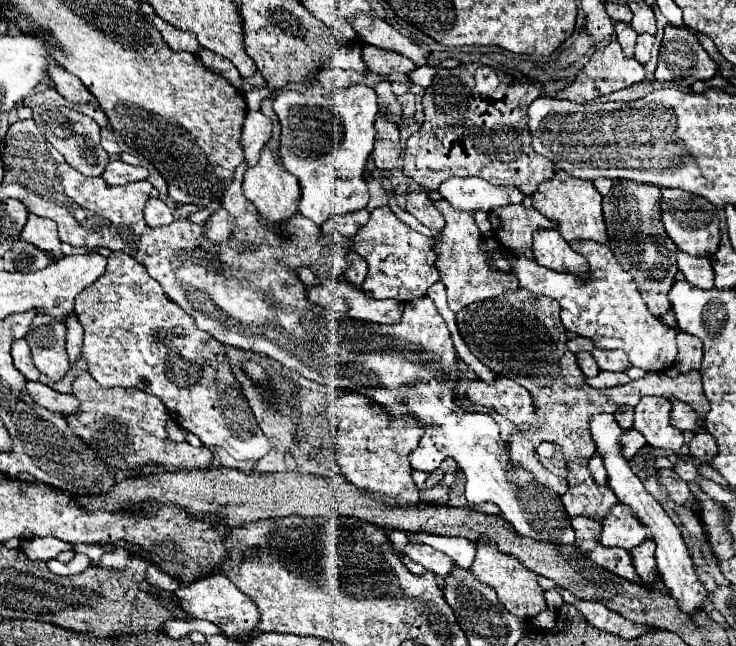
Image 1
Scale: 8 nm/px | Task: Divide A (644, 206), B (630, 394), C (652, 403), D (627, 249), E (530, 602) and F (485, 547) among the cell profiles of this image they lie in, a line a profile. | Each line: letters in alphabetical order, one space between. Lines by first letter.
A D
B
C
E F

